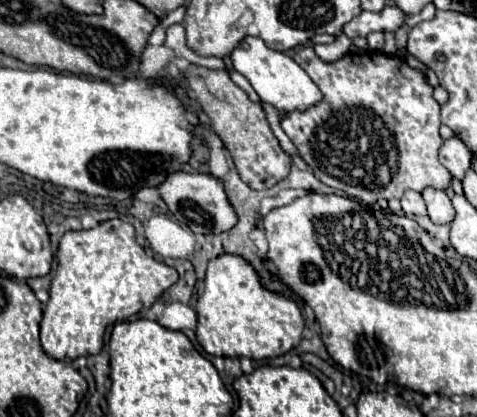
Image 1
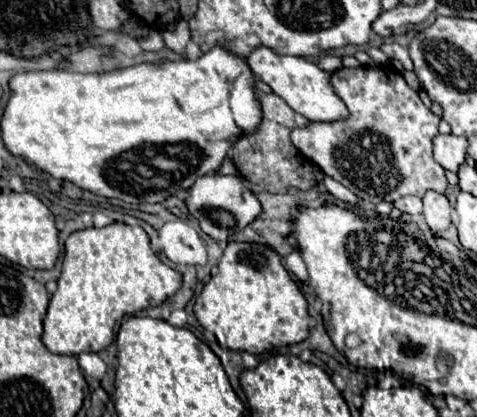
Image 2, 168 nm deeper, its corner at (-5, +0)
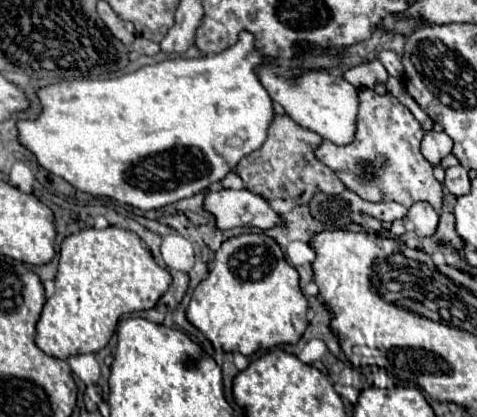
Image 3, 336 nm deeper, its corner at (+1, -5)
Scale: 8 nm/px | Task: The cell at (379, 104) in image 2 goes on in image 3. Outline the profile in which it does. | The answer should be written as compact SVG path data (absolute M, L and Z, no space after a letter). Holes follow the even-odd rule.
M359 89L359 113L355 139L349 145L323 141L315 157L325 163L341 183L365 201L397 201L411 207L415 201L427 201L437 211L443 199L443 187L433 177L433 167L419 151L425 131L411 111L391 93L377 95L373 89Z

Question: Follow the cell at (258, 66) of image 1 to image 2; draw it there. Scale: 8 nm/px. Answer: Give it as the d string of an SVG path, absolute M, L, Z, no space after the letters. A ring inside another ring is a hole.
M259 46L257 50L253 50L247 62L255 72L255 76L259 76L265 84L269 84L277 96L281 96L295 112L303 114L311 122L337 122L349 116L347 106L331 88L331 72L321 70L317 64L299 56L275 54L265 46Z

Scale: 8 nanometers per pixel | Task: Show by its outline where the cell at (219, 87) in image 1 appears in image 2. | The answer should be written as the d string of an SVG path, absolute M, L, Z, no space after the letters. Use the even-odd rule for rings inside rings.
M259 94L259 100L263 106L263 122L259 130L255 134L241 136L231 148L231 160L237 166L239 174L245 176L251 184L271 194L283 194L289 188L299 188L299 190L323 188L325 172L319 166L313 168L313 164L305 164L307 158L291 142L291 130L303 128L311 122L305 116L291 110L287 102L281 100L277 94Z

